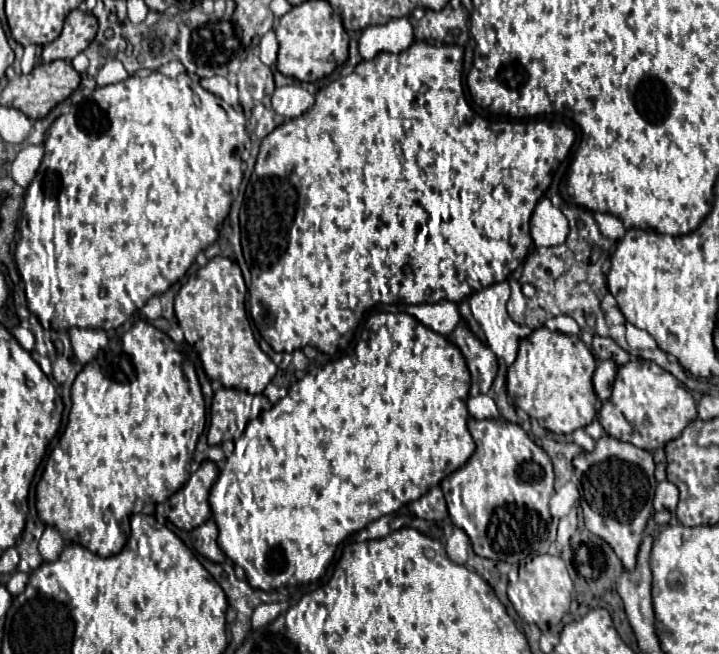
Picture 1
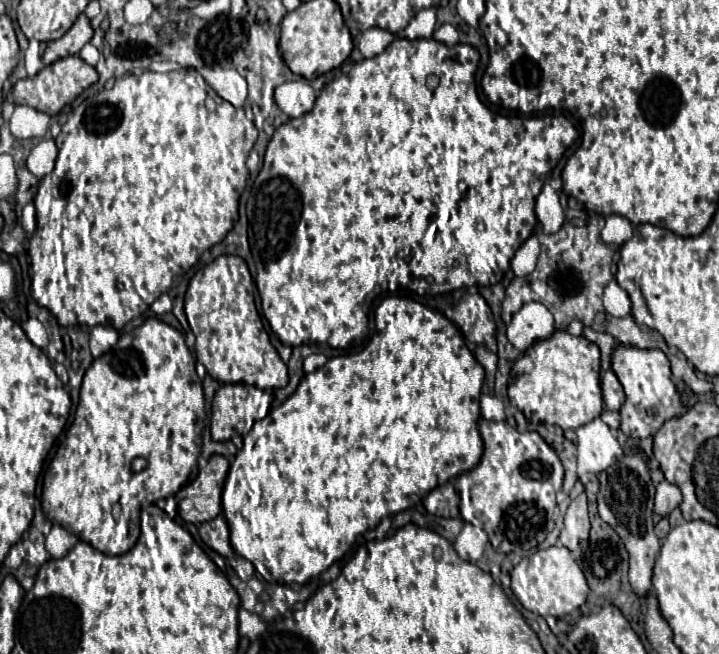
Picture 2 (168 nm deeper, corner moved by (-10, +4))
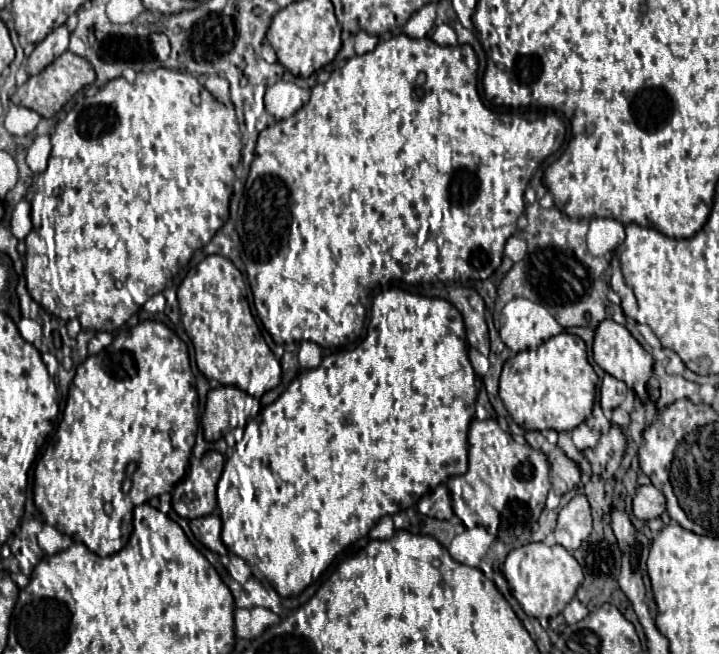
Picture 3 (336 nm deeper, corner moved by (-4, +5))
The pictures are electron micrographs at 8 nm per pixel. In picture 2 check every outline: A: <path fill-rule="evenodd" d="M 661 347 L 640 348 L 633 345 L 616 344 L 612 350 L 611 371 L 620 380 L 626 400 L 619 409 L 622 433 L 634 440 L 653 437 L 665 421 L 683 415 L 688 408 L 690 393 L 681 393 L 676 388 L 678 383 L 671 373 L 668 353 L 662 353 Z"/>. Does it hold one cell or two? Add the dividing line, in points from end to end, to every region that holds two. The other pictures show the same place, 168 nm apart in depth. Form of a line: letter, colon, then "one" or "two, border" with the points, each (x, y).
A: one

